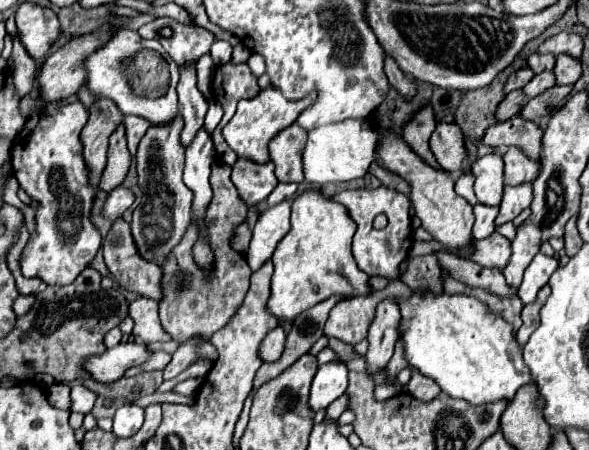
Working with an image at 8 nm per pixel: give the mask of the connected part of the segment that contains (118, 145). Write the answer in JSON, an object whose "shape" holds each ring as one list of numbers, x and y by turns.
{"shape":[[118,126,118,130,110,136,110,148,108,148,108,164,104,168,102,180,100,180,100,188,108,194,112,192,116,186,120,186,128,174,132,156,128,154,126,148,126,134,124,134,124,126]]}

